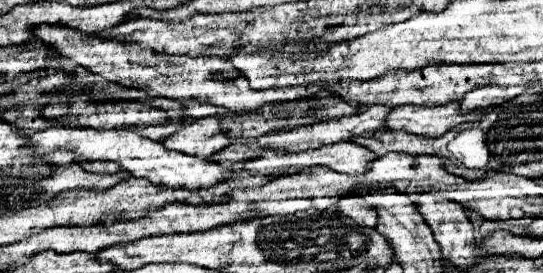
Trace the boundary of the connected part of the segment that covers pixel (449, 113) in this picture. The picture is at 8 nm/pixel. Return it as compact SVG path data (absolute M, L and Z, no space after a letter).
M459 104L445 106L397 106L385 118L387 130L403 130L409 134L419 134L427 138L443 136L447 130L471 122L483 112L461 114Z

